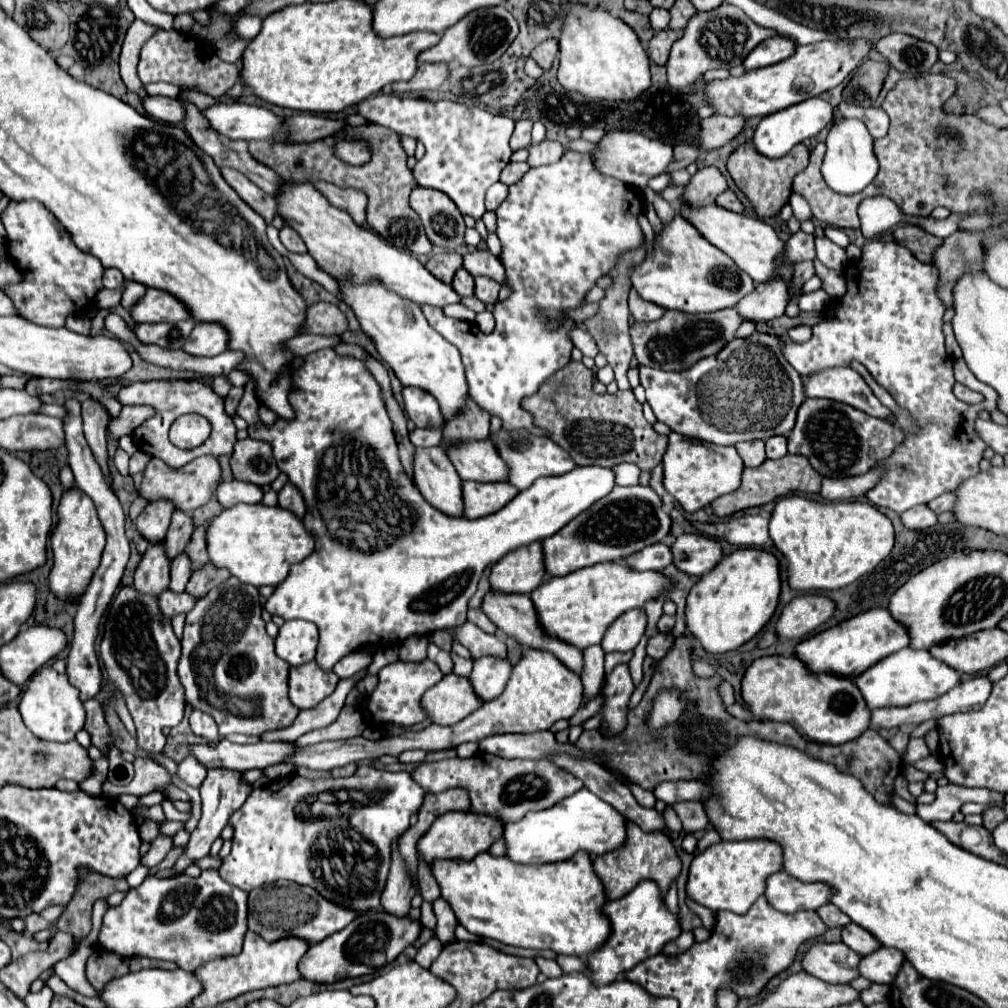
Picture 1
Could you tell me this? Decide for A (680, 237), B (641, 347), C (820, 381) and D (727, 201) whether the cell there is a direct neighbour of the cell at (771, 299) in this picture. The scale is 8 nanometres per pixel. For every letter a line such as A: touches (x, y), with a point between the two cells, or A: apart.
A: touches (746, 294)
B: touches (738, 313)
C: apart
D: apart

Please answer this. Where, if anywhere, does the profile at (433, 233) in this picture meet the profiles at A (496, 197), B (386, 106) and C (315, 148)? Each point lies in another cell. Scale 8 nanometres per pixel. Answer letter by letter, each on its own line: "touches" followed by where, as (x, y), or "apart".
A: apart
B: touches (445, 195)
C: touches (420, 218)

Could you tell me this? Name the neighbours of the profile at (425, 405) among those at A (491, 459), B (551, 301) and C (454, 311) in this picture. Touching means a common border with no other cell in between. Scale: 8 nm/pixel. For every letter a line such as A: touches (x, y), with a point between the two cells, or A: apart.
A: apart
B: apart
C: apart

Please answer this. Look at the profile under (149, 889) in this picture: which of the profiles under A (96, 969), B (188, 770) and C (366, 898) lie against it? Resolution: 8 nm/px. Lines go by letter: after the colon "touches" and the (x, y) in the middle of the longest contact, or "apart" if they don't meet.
A: touches (113, 952)
B: apart
C: touches (231, 884)

